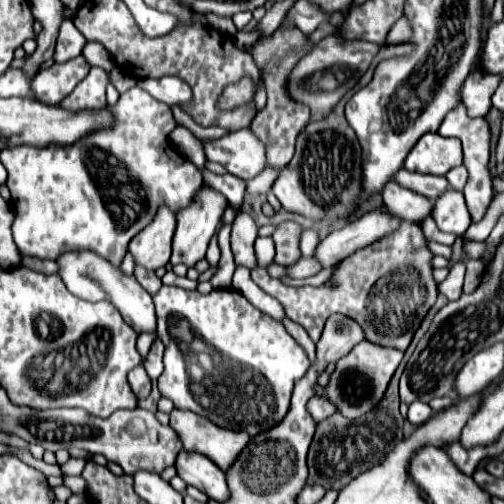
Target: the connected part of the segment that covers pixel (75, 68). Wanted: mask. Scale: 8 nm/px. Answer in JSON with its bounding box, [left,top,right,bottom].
[32,55,88,105]

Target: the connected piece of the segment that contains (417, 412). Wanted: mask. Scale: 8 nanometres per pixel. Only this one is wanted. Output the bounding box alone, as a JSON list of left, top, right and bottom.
[408,401,432,425]

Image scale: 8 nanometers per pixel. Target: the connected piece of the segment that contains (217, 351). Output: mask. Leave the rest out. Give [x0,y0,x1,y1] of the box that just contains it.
[152,285,310,435]

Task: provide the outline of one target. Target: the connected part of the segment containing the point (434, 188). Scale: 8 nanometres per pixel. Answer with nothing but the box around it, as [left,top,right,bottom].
[392,169,450,199]

